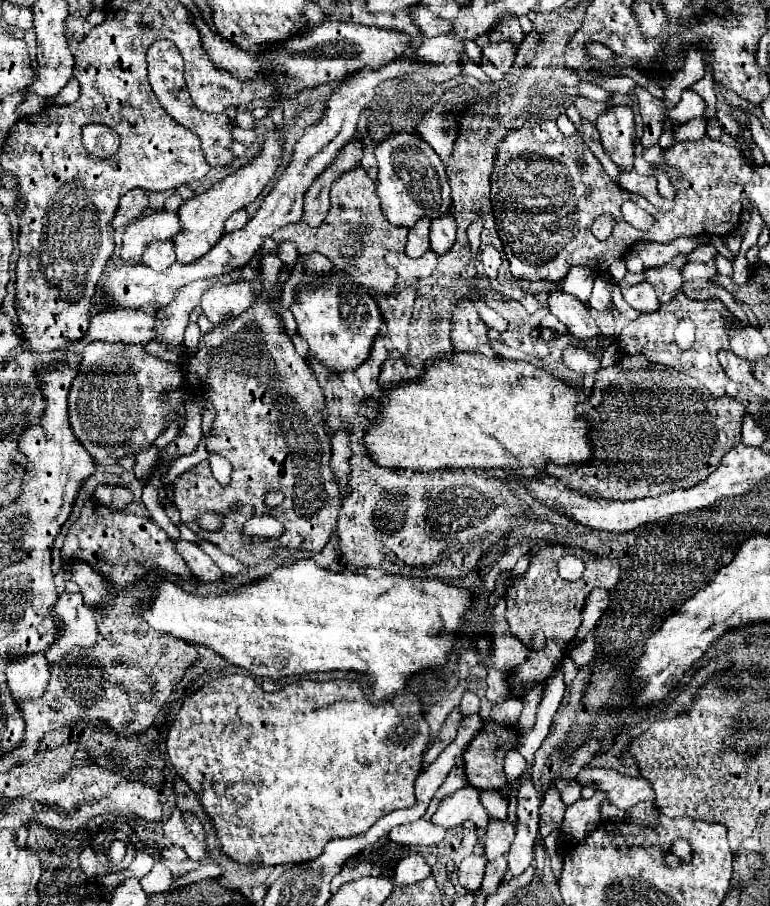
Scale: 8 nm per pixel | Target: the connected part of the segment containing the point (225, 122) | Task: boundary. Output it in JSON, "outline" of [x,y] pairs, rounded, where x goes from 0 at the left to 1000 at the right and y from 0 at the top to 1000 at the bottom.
{"outline":[[[204,44],[191,55],[191,68],[194,68],[194,91],[196,91],[201,106],[206,108],[209,117],[232,137],[251,143],[261,152],[261,163],[269,172],[271,183],[282,185],[282,183],[297,181],[300,174],[303,174],[303,168],[297,168],[297,161],[303,159],[303,155],[300,155],[300,132],[292,126],[269,126],[269,124],[261,124],[253,117],[248,117],[248,108],[243,106],[243,95],[240,95],[238,64],[235,64],[230,51],[217,46],[217,44]]]}

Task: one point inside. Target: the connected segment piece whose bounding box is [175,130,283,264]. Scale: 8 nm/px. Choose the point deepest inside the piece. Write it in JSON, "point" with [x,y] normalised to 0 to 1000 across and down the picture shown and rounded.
{"point":[264,238]}

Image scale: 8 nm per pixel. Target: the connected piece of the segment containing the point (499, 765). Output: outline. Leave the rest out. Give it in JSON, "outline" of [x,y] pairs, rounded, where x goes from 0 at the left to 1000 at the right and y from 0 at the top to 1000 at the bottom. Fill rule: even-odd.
{"outline":[[[632,799],[609,821],[604,837],[604,854],[612,865],[627,872],[648,872],[656,868],[653,834],[669,826],[674,810],[669,804]]]}

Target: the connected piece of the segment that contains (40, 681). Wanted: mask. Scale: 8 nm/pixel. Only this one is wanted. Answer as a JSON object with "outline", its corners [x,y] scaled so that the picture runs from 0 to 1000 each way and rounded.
{"outline":[[[56,722],[12,728],[6,742],[14,766],[22,775],[53,770],[64,753],[64,733]]]}

